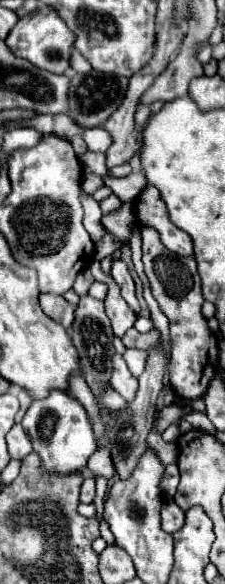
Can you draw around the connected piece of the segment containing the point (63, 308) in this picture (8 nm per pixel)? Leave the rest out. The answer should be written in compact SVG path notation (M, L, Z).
M42 293L40 295L40 307L42 307L42 311L50 317L50 319L54 319L54 321L58 321L64 329L70 329L72 327L72 321L74 321L74 305L70 305L64 297L60 297L60 295L50 295L50 293Z

